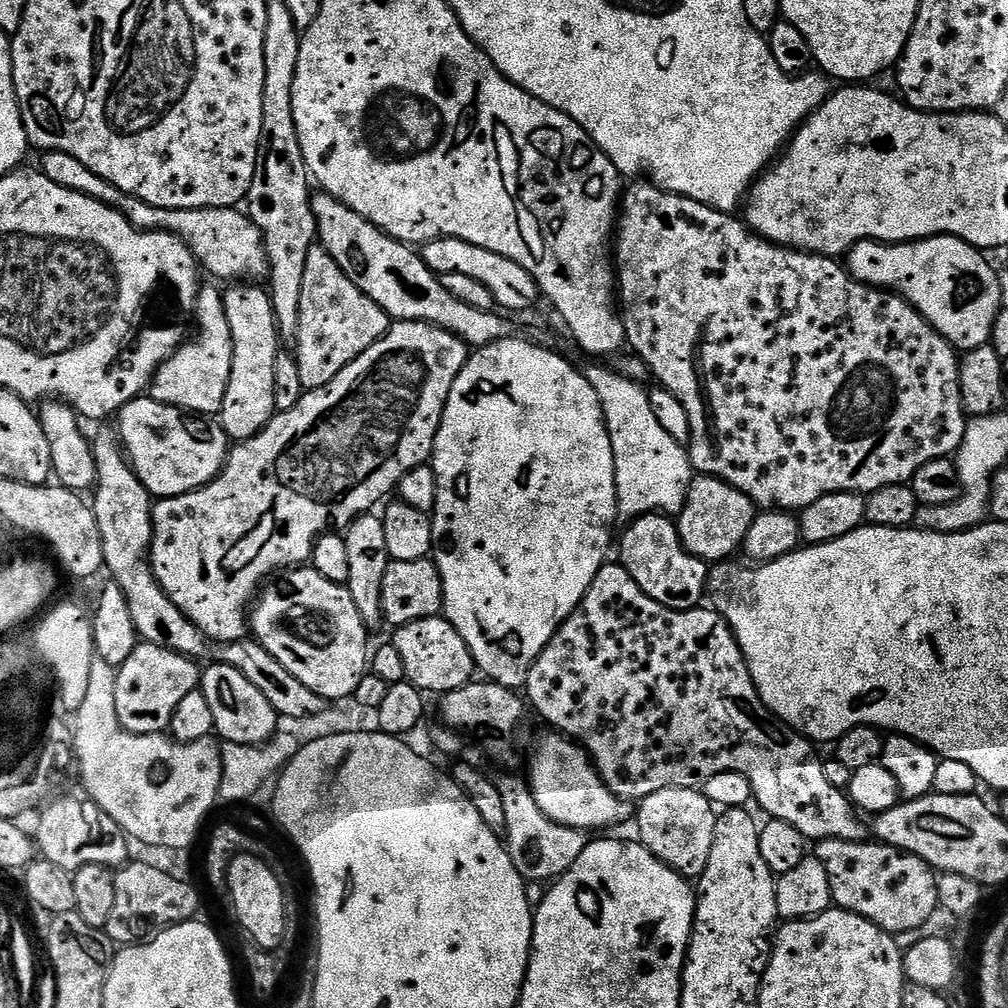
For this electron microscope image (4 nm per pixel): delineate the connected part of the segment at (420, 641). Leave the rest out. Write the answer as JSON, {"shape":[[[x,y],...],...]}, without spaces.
{"shape":[[[443,615],[410,622],[395,629],[394,635],[398,655],[406,666],[406,681],[421,692],[443,694],[473,683],[475,676],[472,675],[478,672],[474,658],[466,642],[462,642],[462,634],[458,634],[458,630],[454,630],[454,626]]]}

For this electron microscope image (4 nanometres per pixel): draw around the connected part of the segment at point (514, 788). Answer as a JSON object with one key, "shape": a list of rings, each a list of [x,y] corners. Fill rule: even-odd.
{"shape":[[[497,775],[495,782],[498,786],[498,794],[502,794],[502,807],[506,814],[506,827],[503,835],[506,837],[506,847],[518,874],[526,882],[532,882],[532,880],[555,882],[559,880],[561,876],[568,873],[570,866],[574,866],[574,862],[578,862],[582,850],[586,850],[586,846],[590,843],[589,833],[579,828],[562,826],[558,822],[546,818],[546,814],[542,814],[542,810],[538,810],[538,802],[534,802],[527,779],[520,777],[519,780],[516,776]]]}

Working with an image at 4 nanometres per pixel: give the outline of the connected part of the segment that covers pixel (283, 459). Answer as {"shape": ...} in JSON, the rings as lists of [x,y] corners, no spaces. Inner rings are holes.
{"shape":[[[402,320],[393,323],[388,332],[370,350],[366,350],[346,370],[321,388],[309,388],[304,397],[285,412],[277,412],[271,422],[257,436],[249,440],[239,441],[229,451],[228,463],[224,465],[219,476],[206,486],[181,496],[165,496],[157,499],[152,506],[152,551],[150,563],[156,579],[160,581],[164,593],[172,599],[193,622],[198,625],[209,641],[217,645],[232,644],[235,640],[245,639],[250,628],[250,605],[254,597],[261,591],[262,585],[269,579],[271,572],[283,573],[307,565],[312,559],[312,551],[318,537],[325,535],[333,524],[333,529],[346,530],[359,516],[369,515],[375,504],[383,505],[389,499],[388,495],[395,493],[400,487],[402,478],[410,474],[410,470],[425,467],[432,459],[434,442],[442,422],[442,414],[446,410],[446,402],[450,398],[450,390],[458,378],[458,374],[466,366],[470,348],[459,336],[447,332],[436,324],[427,324],[417,320]]]}

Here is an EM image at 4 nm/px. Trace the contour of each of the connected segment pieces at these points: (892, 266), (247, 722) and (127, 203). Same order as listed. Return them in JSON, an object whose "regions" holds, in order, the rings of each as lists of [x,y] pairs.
{"regions":[[[[928,236],[924,240],[909,240],[907,244],[879,244],[877,240],[858,242],[846,253],[846,267],[849,276],[868,284],[872,288],[891,290],[910,302],[950,342],[957,353],[963,354],[983,348],[991,341],[992,327],[998,318],[1000,309],[1005,303],[1004,292],[1000,289],[1000,276],[992,269],[985,253],[979,248],[970,246],[957,236]]],[[[212,662],[209,668],[203,669],[199,691],[206,698],[206,706],[210,706],[214,732],[221,741],[259,746],[268,743],[276,735],[278,717],[274,706],[270,706],[270,701],[262,695],[262,690],[258,690],[258,686],[254,686],[246,674],[234,670],[234,666]]],[[[45,151],[43,156],[44,161],[38,164],[38,168],[39,171],[46,174],[46,178],[50,178],[50,182],[58,182],[58,186],[66,186],[66,190],[81,192],[98,202],[109,204],[112,208],[117,208],[135,228],[140,228],[144,232],[175,232],[181,240],[186,242],[189,250],[196,255],[197,265],[207,275],[209,272],[210,275],[217,276],[220,280],[232,280],[228,282],[256,282],[259,281],[259,276],[260,279],[267,277],[268,255],[264,249],[264,235],[258,230],[256,223],[249,220],[247,215],[239,207],[199,208],[198,210],[175,212],[174,210],[159,208],[158,206],[150,206],[150,202],[142,202],[138,198],[134,198],[130,194],[118,190],[118,186],[106,182],[106,178],[98,178],[98,174],[94,174],[94,170],[86,170],[86,166],[82,166],[82,162],[78,162],[78,158],[74,158],[70,154]]]]}

